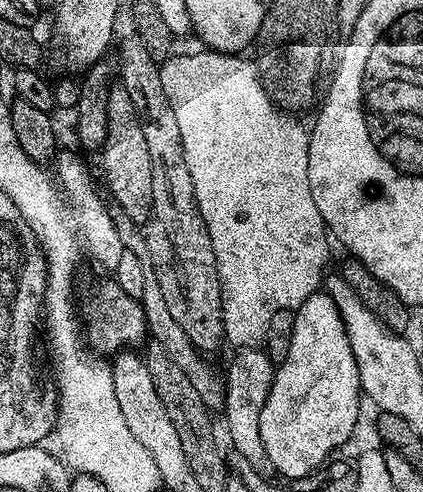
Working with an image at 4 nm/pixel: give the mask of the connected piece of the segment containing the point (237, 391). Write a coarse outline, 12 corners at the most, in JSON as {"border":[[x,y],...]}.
{"border":[[244,347],[222,406],[235,452],[265,464],[260,416],[276,365]]}

